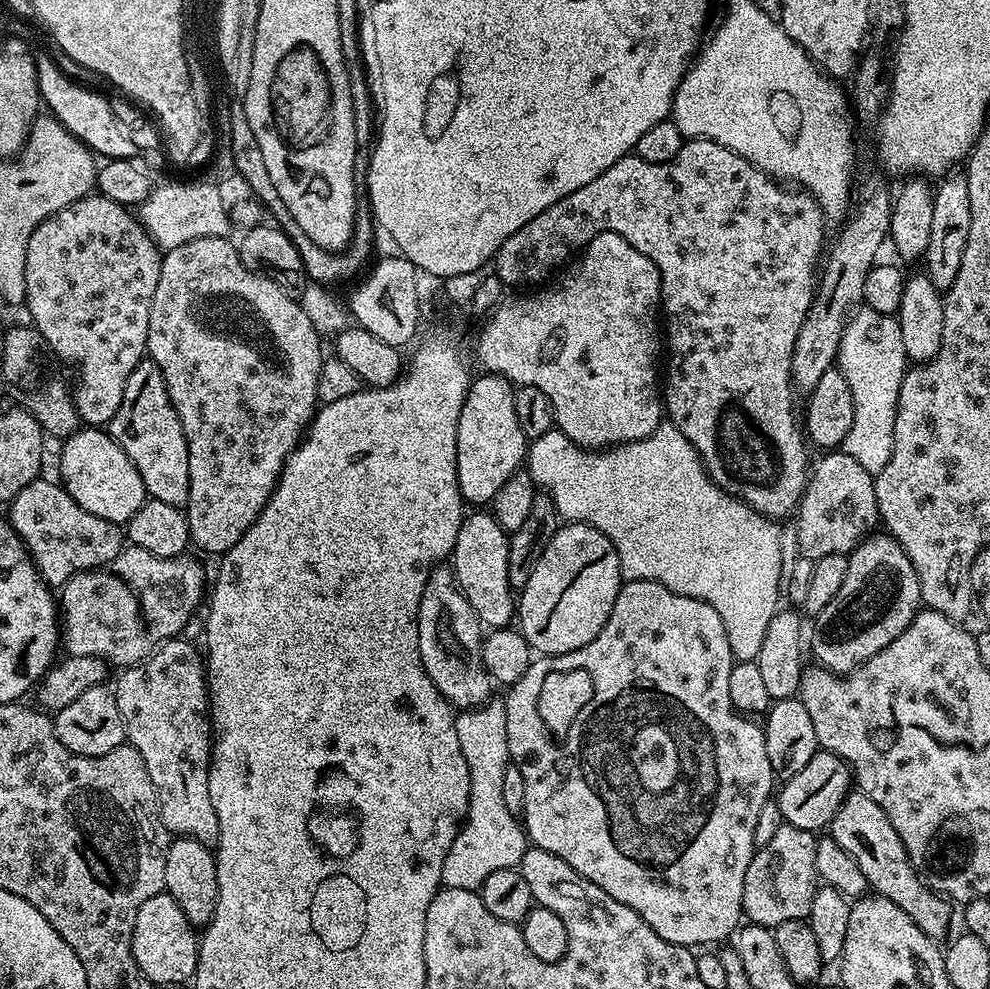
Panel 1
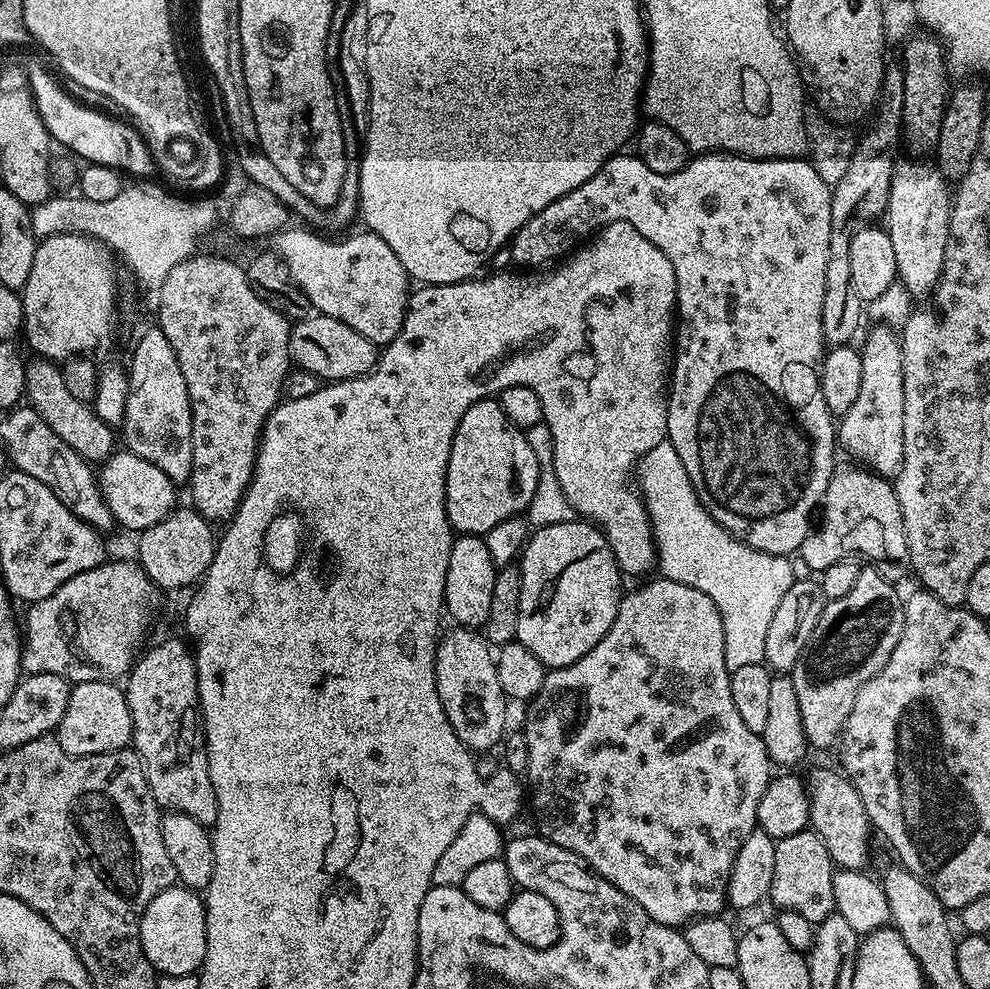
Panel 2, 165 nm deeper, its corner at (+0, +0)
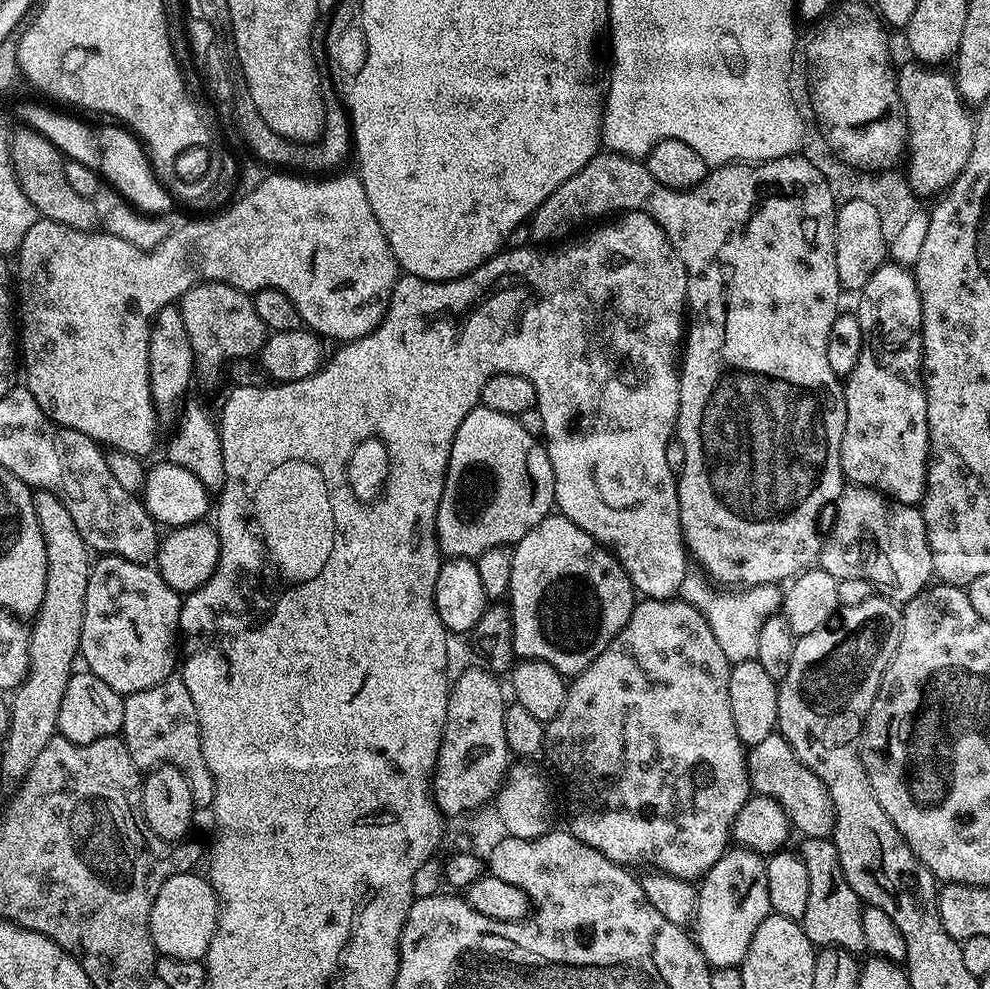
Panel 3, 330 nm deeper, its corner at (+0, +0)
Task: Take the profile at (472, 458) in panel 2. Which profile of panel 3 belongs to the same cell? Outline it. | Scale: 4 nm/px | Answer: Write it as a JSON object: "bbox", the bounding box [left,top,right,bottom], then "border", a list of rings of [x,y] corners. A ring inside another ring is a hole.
{"bbox":[436,406,554,558],"border":[[[477,406],[466,414],[448,459],[448,473],[444,475],[444,493],[436,515],[436,541],[445,557],[467,556],[475,558],[491,548],[514,546],[538,522],[553,511],[554,470],[550,466],[548,449],[537,437],[526,434],[519,419],[507,416],[483,406]]]}

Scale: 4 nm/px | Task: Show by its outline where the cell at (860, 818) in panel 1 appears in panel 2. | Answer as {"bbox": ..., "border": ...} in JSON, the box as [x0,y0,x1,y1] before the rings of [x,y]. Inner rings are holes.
{"bbox":[806,768,870,868],"border":[[[816,768],[806,776],[806,787],[810,793],[810,828],[822,838],[833,865],[841,868],[860,868],[868,860],[870,825],[866,806],[862,806],[862,798],[858,790],[854,790],[848,777],[836,772]]]}

